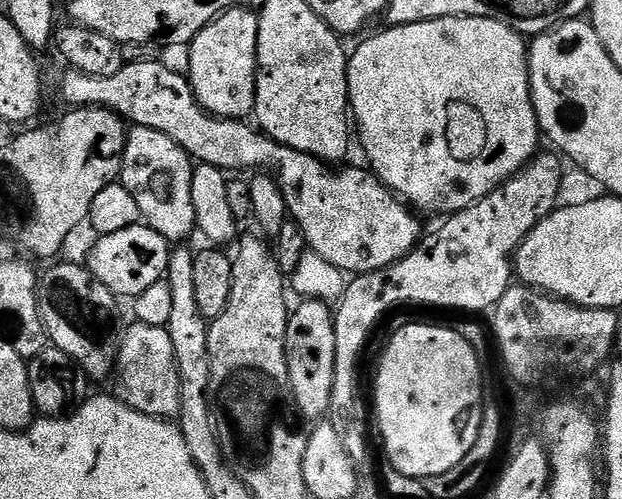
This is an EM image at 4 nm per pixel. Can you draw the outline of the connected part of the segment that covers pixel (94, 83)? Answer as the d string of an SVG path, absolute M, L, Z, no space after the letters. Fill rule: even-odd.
M139 59L136 63L124 62L123 67L117 73L113 73L113 77L93 77L74 69L67 69L64 72L63 99L68 103L66 105L68 108L103 107L128 124L157 129L157 133L165 133L165 137L173 140L195 163L208 163L220 167L224 173L247 173L252 169L262 169L274 175L285 197L287 214L300 227L310 254L329 261L329 265L337 265L337 269L345 273L357 276L385 269L401 261L421 242L420 216L394 191L388 191L387 186L375 177L374 171L370 169L362 171L359 167L343 165L334 175L331 172L334 170L329 169L328 164L322 163L317 157L306 155L297 149L283 147L250 122L242 119L218 119L197 101L190 82L182 70L174 71L173 68L166 67L163 63L154 63L151 59Z

